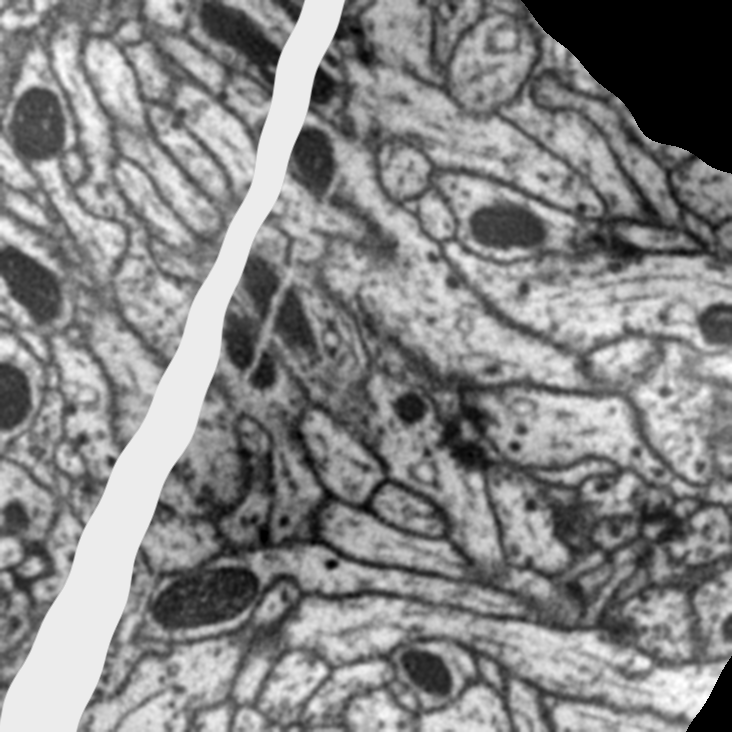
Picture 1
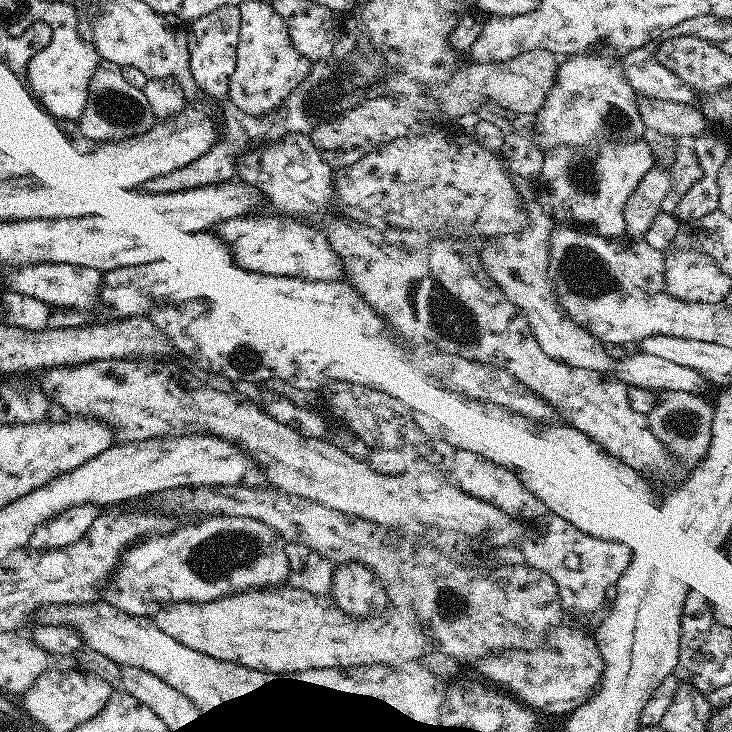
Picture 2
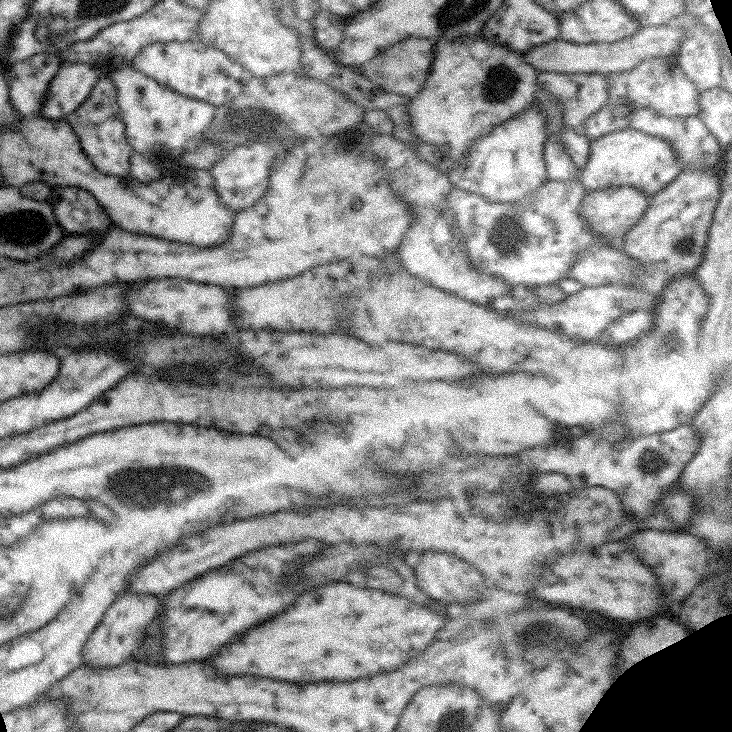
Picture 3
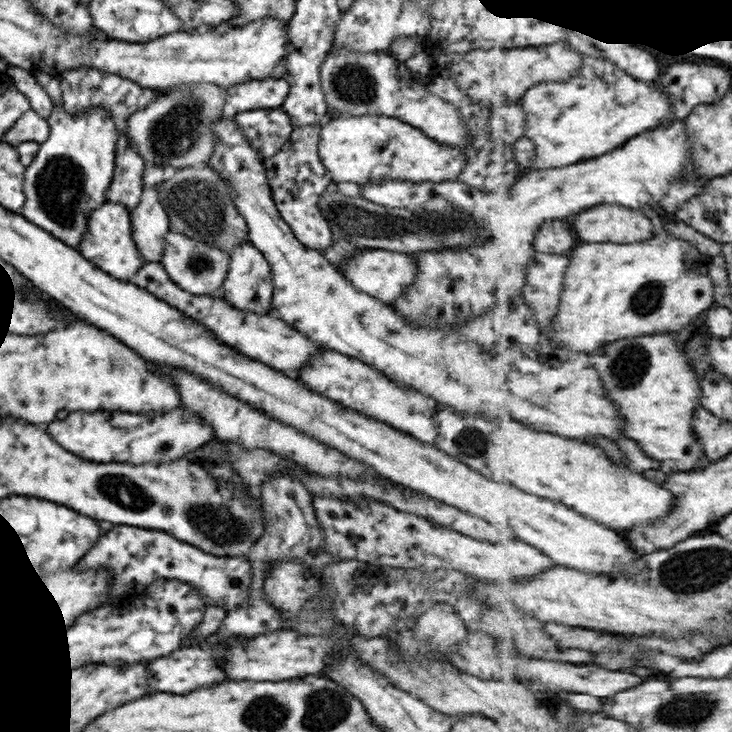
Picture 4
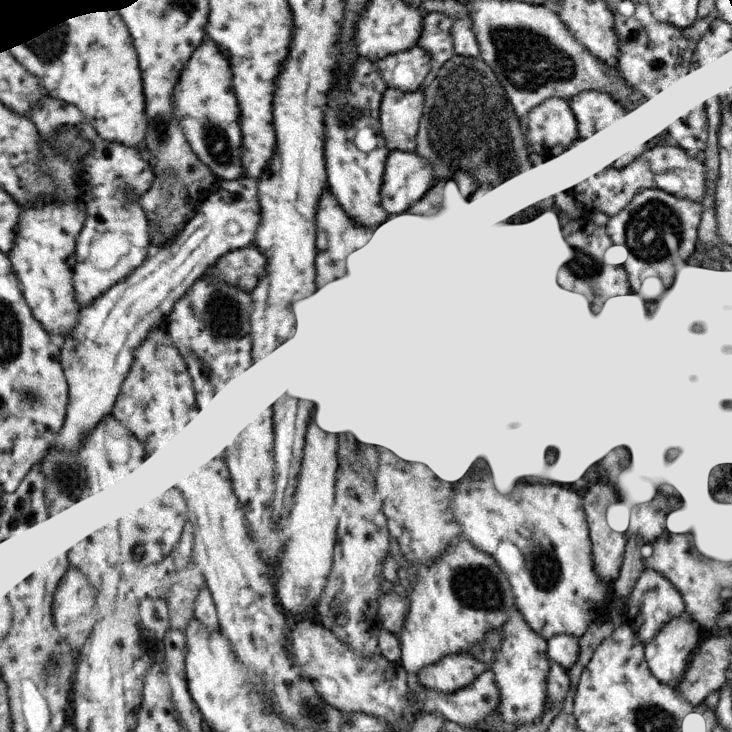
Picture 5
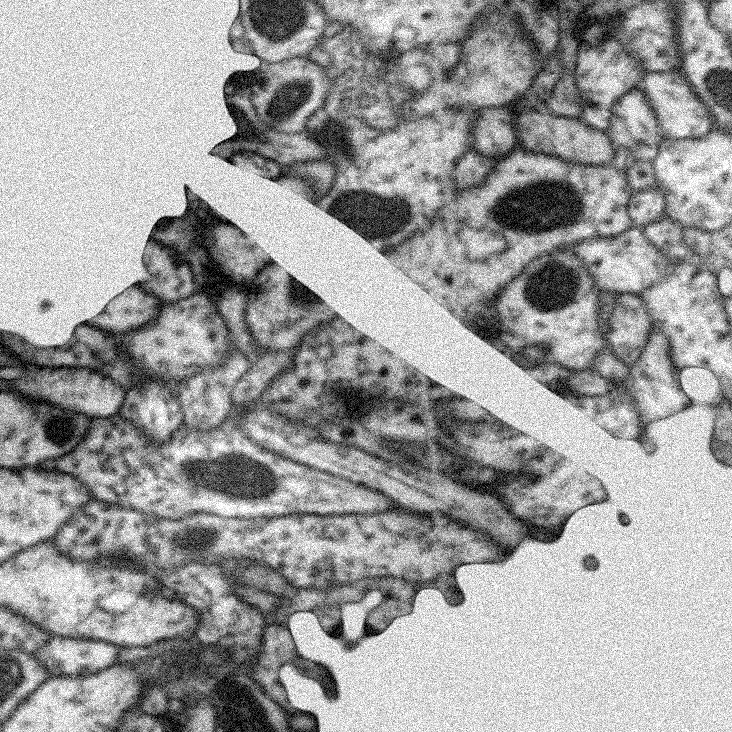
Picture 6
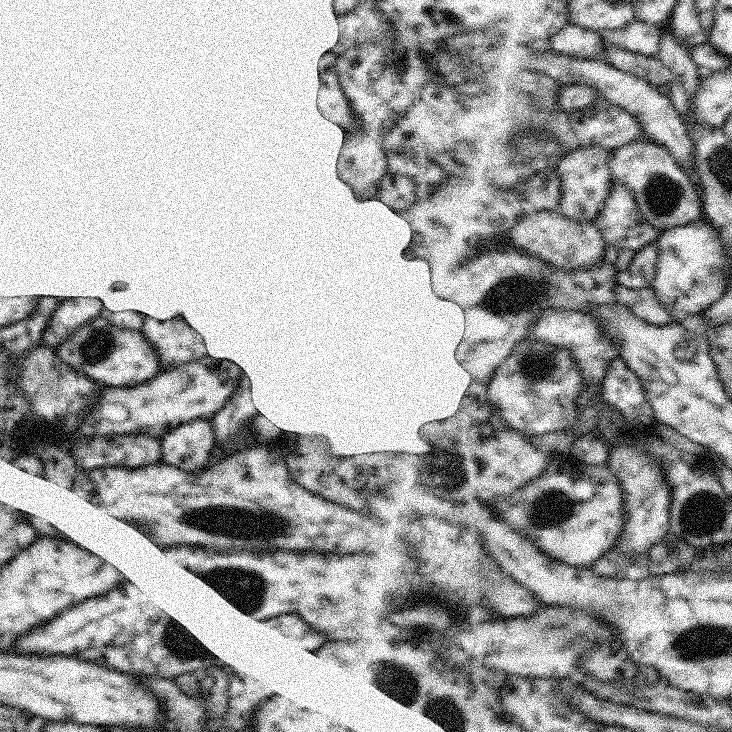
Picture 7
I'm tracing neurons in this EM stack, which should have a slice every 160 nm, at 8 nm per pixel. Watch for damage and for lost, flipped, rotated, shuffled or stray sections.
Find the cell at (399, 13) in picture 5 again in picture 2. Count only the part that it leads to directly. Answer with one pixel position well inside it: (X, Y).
(59, 75)

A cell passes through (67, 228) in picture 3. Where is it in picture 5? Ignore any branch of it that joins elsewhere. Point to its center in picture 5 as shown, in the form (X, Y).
(406, 176)

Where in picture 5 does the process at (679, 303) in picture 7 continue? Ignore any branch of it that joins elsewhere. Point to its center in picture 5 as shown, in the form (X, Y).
(616, 697)

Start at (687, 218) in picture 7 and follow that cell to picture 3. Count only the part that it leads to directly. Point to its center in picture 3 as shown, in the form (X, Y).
(602, 20)

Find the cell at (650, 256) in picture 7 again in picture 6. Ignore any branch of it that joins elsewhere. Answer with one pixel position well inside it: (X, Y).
(647, 207)

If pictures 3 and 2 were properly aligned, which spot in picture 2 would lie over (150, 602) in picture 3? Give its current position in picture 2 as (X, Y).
(79, 536)

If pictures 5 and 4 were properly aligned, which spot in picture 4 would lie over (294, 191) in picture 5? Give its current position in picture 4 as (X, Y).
(218, 396)

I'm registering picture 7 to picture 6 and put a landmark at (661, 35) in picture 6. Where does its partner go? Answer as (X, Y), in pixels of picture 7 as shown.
(658, 108)

